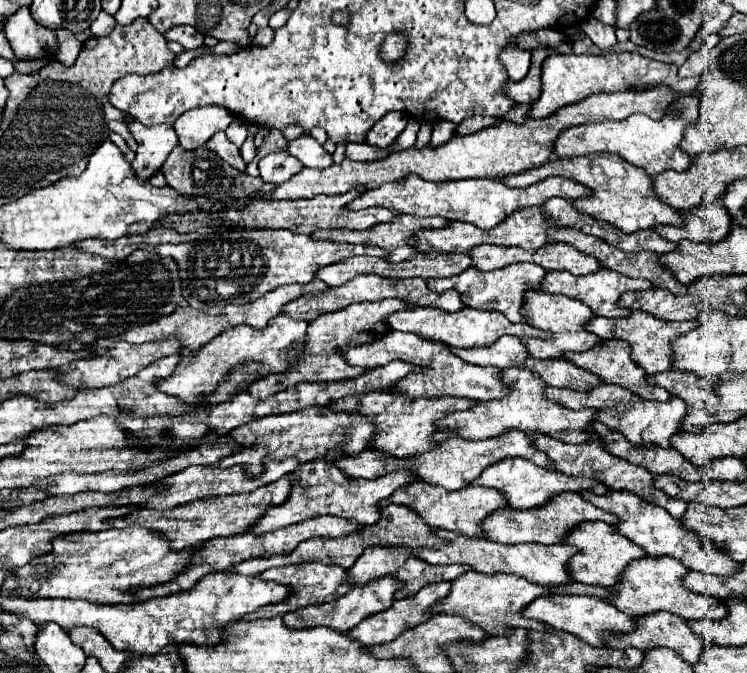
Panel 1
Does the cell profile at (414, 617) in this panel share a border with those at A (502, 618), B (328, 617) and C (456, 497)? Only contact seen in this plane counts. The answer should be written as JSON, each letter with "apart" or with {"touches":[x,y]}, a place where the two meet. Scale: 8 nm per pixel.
{"A":{"touches":[440,600]},"B":{"touches":[371,615]},"C":"apart"}

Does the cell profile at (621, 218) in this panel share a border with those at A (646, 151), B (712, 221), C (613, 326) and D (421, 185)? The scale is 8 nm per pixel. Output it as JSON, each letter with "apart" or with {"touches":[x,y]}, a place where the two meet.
{"A":{"touches":[610,152]},"B":{"touches":[672,224]},"C":"apart","D":{"touches":[550,176]}}

